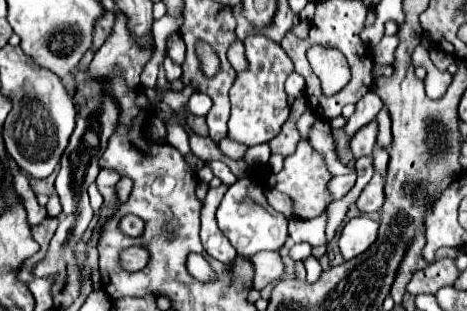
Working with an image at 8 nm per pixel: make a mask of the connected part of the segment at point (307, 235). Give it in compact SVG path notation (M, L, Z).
M324 211L320 217L310 220L292 219L288 223L288 234L294 243L308 241L310 245L326 245L326 221L328 213Z

